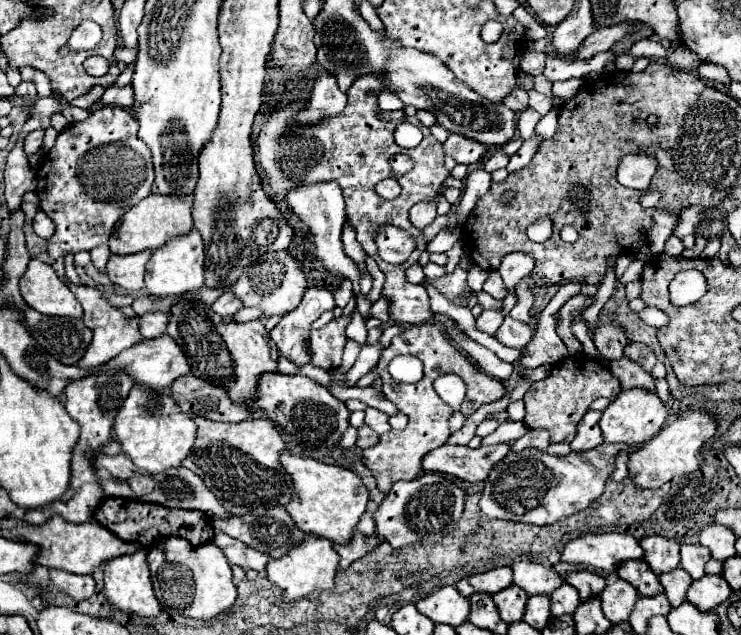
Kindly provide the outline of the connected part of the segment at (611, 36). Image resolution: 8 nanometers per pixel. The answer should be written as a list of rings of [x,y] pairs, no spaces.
[[[620,23],[614,27],[604,27],[604,29],[596,29],[592,35],[588,35],[588,39],[584,39],[584,43],[580,45],[580,51],[576,51],[576,55],[572,55],[572,59],[584,61],[594,57],[600,51],[610,51],[614,43],[622,41],[626,37],[626,33],[630,33],[634,27],[634,23]]]

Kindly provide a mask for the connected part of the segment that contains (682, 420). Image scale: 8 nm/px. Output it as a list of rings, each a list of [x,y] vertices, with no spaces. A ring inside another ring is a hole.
[[[686,409],[672,423],[668,423],[652,441],[636,451],[630,451],[628,471],[634,483],[642,489],[662,487],[676,475],[692,473],[700,467],[700,447],[716,433],[716,419],[706,409]]]

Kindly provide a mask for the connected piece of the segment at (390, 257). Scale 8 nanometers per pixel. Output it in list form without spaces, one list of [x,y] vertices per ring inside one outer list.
[[[386,225],[378,229],[376,245],[380,257],[392,265],[404,263],[410,257],[410,253],[416,249],[416,241],[412,239],[412,235],[408,235],[404,229],[394,225]]]

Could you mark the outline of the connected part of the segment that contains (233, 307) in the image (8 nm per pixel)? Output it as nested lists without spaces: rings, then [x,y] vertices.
[[[226,291],[218,301],[214,301],[214,305],[212,305],[212,309],[218,313],[218,315],[222,315],[222,317],[226,317],[226,315],[234,315],[238,309],[242,309],[244,305],[240,303],[240,299],[236,299],[236,295],[232,295],[232,291]]]

